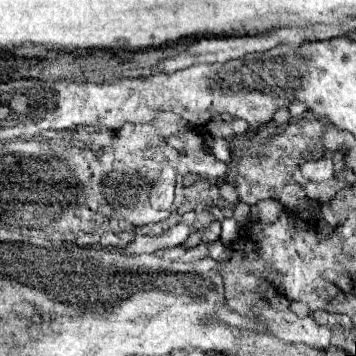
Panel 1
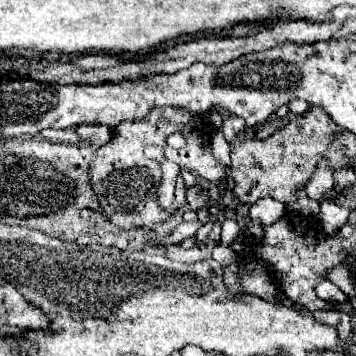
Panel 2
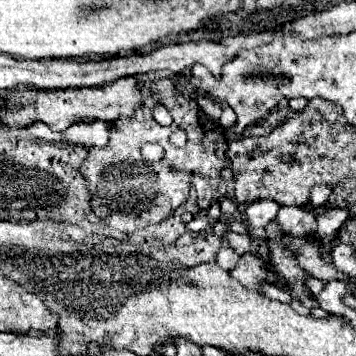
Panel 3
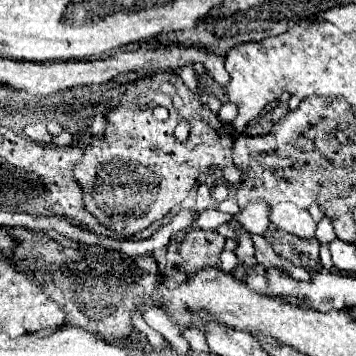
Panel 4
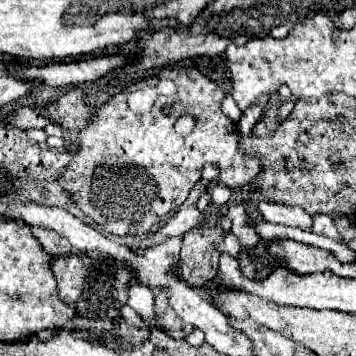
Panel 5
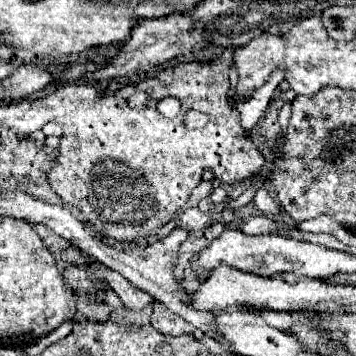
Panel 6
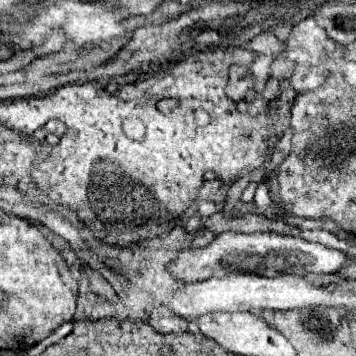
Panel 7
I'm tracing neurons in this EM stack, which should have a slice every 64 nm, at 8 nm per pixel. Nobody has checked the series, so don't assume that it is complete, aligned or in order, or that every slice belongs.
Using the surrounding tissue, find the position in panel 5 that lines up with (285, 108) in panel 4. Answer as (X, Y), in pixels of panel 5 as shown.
(285, 108)

